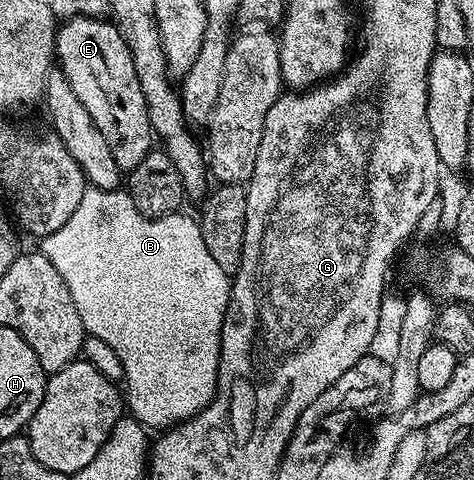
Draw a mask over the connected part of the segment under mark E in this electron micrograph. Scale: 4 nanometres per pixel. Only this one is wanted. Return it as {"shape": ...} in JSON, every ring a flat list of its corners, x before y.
{"shape":[[72,17,63,20,56,34,56,61,72,91,76,91,76,97,92,115,96,127,100,127,100,135,104,135,104,143,108,143,108,151,112,151,112,159,116,159,119,169,134,169,140,159,144,159,144,155,151,153,153,145,150,144,156,141,156,133,150,128,144,91,140,87,136,67,132,67,132,51,128,51,128,43,124,43,124,35,120,35,118,26,113,20,102,17]]}

